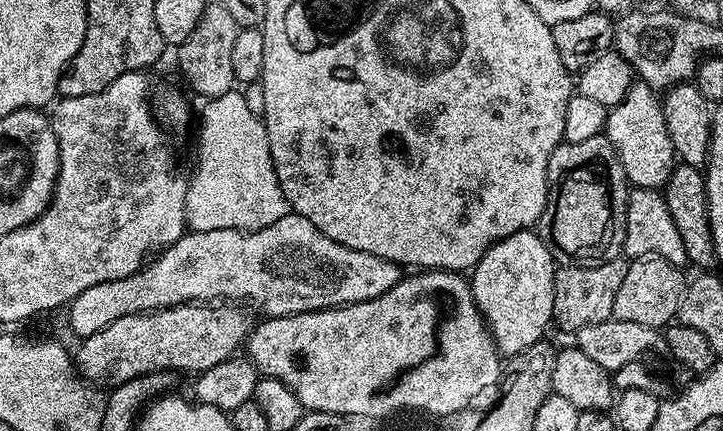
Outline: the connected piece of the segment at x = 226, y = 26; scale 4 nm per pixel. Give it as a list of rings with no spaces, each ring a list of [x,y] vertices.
[[[210,2],[206,6],[206,10],[202,10],[202,18],[198,18],[198,26],[194,26],[194,30],[186,37],[186,42],[175,45],[176,64],[180,67],[180,72],[184,75],[185,82],[198,95],[204,96],[203,98],[211,98],[233,91],[234,85],[237,83],[237,78],[234,74],[233,47],[239,33],[240,27],[234,22],[234,17],[223,6]]]

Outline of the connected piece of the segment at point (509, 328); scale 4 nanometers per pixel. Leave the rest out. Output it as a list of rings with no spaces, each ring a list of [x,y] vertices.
[[[525,230],[522,232],[515,232],[506,238],[502,238],[497,244],[491,244],[486,250],[486,254],[482,254],[482,258],[476,264],[476,267],[470,272],[470,287],[472,290],[472,297],[476,303],[476,308],[484,315],[484,323],[488,325],[488,331],[492,333],[492,340],[496,343],[496,348],[505,357],[511,358],[517,356],[522,350],[526,350],[530,346],[534,346],[534,342],[545,339],[548,324],[553,323],[552,311],[554,310],[554,282],[556,281],[556,274],[558,271],[558,261],[552,257],[552,252],[546,246],[546,242],[541,238],[539,231]]]

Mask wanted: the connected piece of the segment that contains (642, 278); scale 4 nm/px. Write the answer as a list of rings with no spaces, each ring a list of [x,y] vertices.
[[[637,256],[628,264],[626,278],[614,297],[612,319],[622,322],[638,322],[660,330],[677,319],[680,310],[680,296],[686,287],[686,276],[675,264],[657,256]]]

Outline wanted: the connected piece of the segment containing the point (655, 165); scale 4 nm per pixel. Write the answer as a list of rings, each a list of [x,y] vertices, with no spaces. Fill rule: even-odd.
[[[633,82],[622,102],[609,111],[606,135],[622,162],[629,185],[660,190],[671,181],[678,157],[674,142],[670,142],[670,130],[666,130],[664,106],[657,89],[643,82]]]

